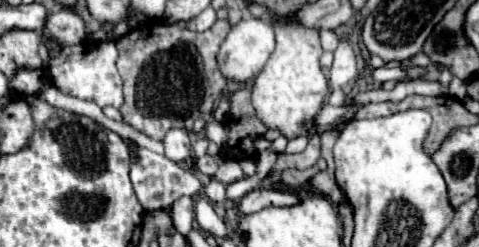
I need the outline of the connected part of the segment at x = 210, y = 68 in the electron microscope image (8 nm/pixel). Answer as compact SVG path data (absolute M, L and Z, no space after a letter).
M218 20L210 30L206 32L192 32L188 28L182 28L178 24L164 24L164 22L148 22L146 24L146 36L144 36L144 26L130 30L124 34L116 46L120 52L118 58L118 70L124 80L124 104L120 106L120 114L126 124L130 124L134 130L160 140L166 136L170 128L182 128L188 132L202 132L206 124L212 120L214 104L222 96L222 90L228 86L228 78L222 78L222 72L218 68L216 56L220 50L222 40L230 32L230 24L226 20Z

